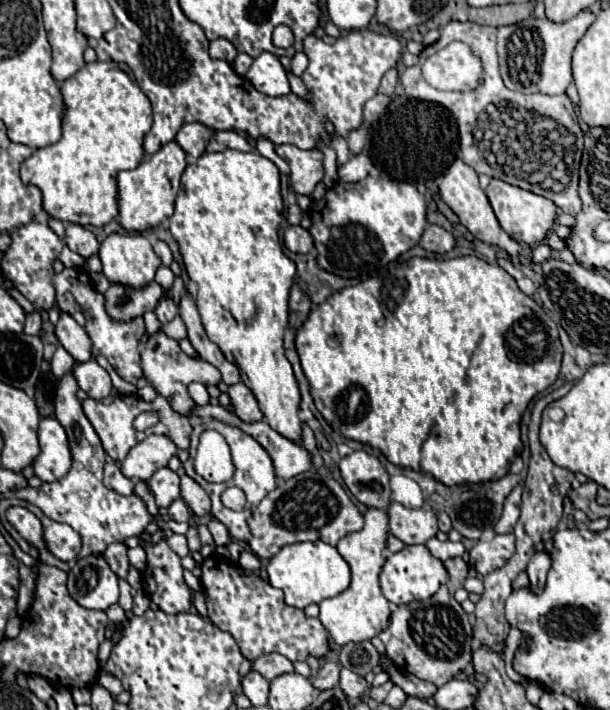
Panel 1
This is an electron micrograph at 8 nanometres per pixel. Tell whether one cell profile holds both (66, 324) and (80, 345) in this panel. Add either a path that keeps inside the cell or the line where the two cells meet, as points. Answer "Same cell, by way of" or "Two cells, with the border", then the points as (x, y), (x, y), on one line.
Same cell, by way of (76, 334)

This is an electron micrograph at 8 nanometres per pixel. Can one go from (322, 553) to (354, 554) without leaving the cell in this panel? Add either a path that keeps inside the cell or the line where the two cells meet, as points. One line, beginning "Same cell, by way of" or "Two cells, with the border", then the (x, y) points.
Two cells, with the border (319, 605), (323, 600), (341, 594), (351, 584), (352, 576), (349, 563), (339, 554), (336, 547)

